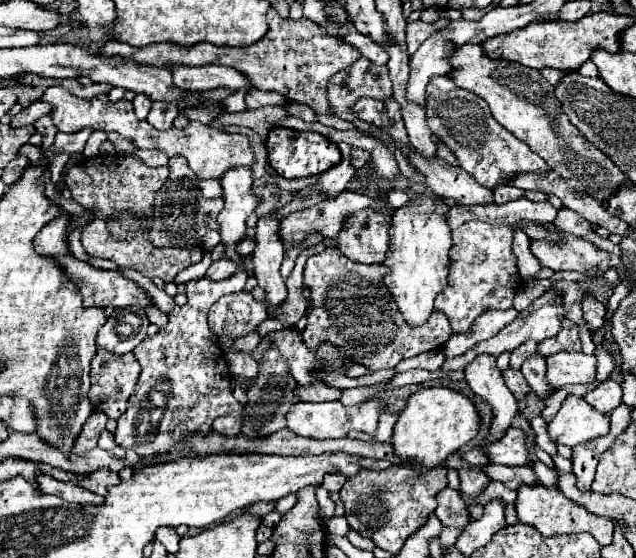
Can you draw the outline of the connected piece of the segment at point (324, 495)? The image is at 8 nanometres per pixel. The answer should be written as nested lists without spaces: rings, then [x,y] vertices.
[[[319,485],[316,491],[316,497],[319,507],[323,511],[325,518],[333,517],[336,504],[331,500],[329,492],[326,489],[323,489],[321,485]]]

